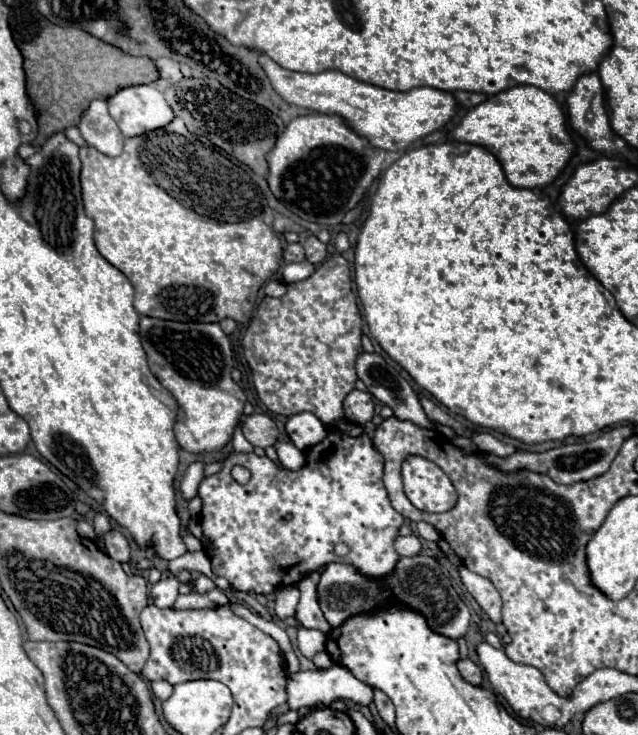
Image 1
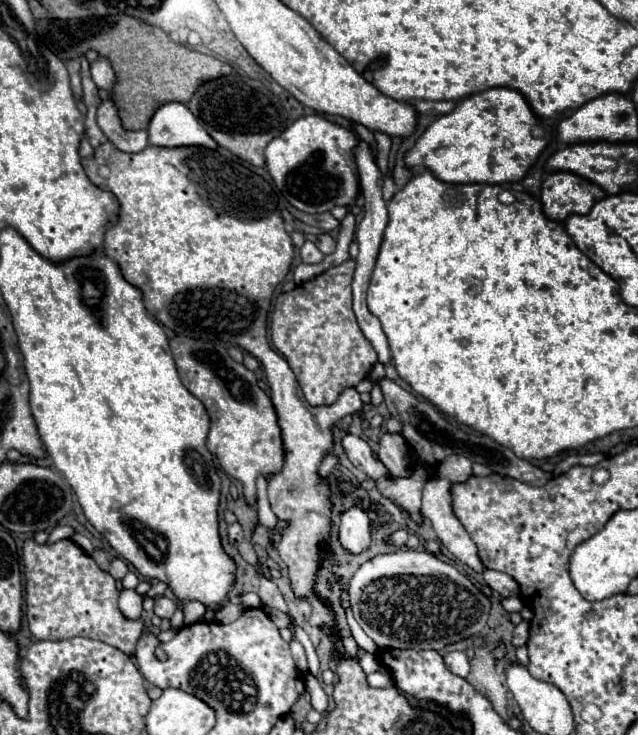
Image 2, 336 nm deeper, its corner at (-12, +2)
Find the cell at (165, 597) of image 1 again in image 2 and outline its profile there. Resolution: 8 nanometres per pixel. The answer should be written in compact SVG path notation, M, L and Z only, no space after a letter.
M160 596L156 600L156 604L154 604L154 614L160 616L160 618L172 618L172 614L176 612L176 608L178 608L178 604L174 600Z

